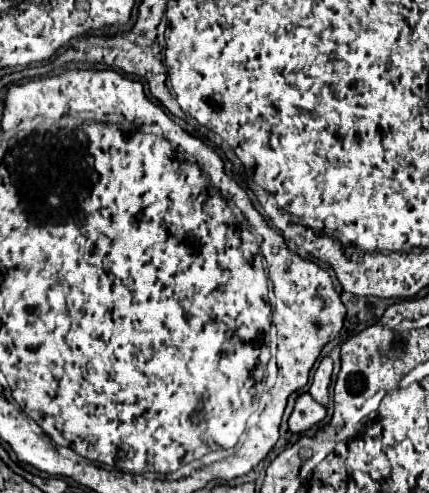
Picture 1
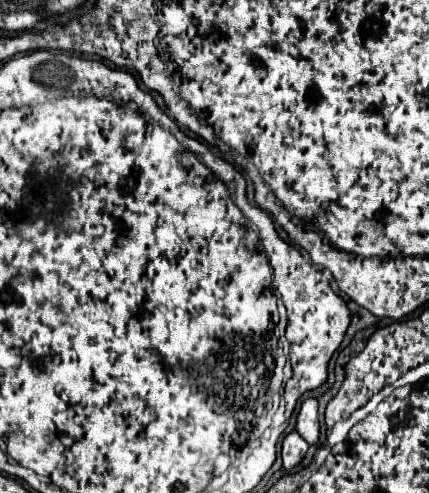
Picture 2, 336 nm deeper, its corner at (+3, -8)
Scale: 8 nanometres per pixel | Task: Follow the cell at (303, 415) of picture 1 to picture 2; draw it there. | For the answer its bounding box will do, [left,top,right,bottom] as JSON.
[281,430,307,472]

